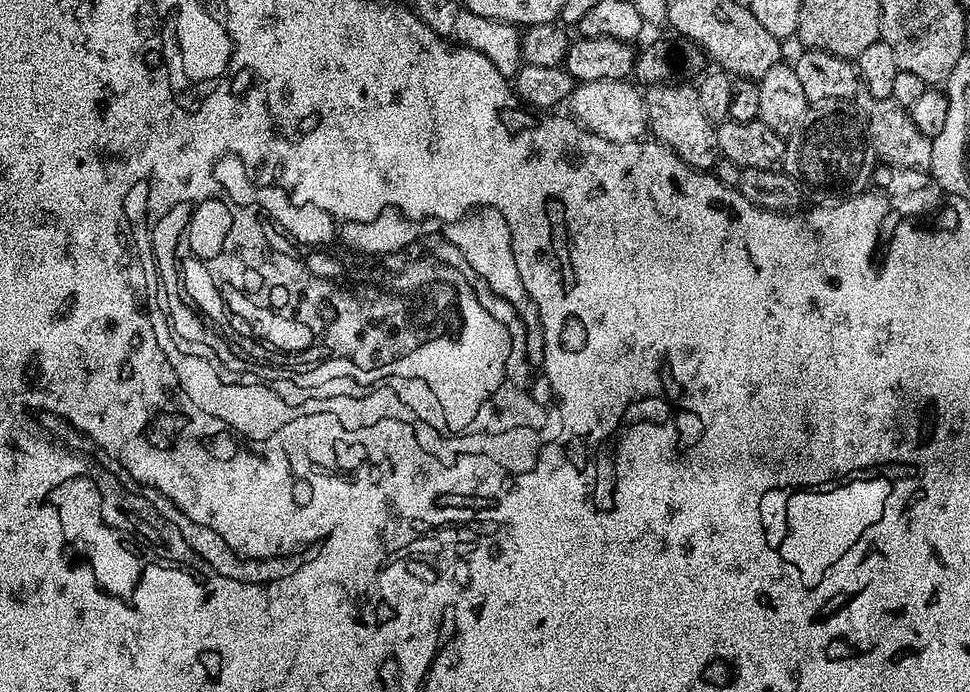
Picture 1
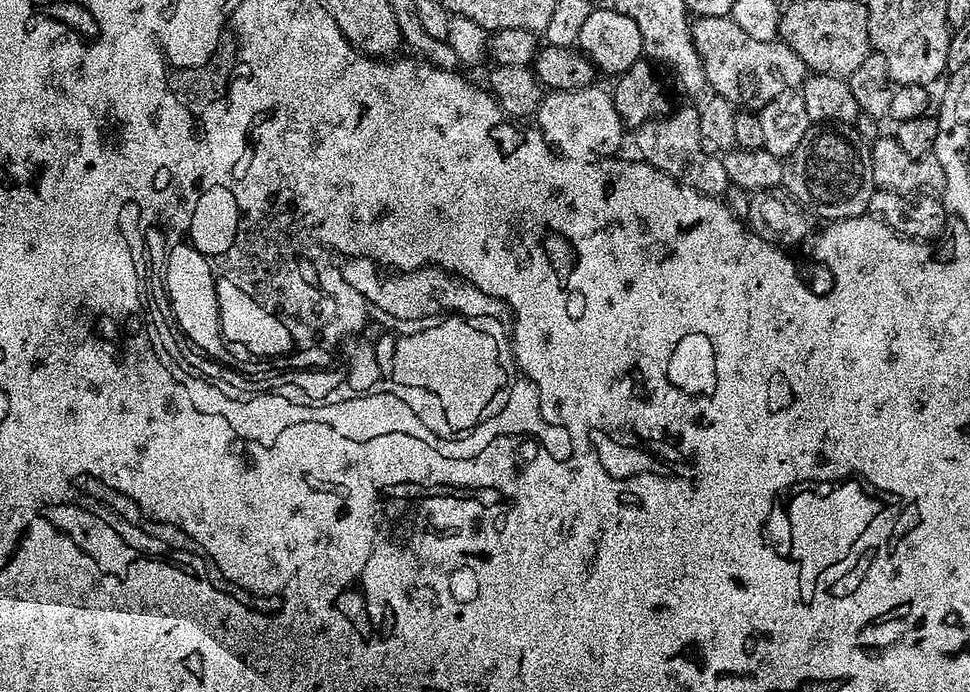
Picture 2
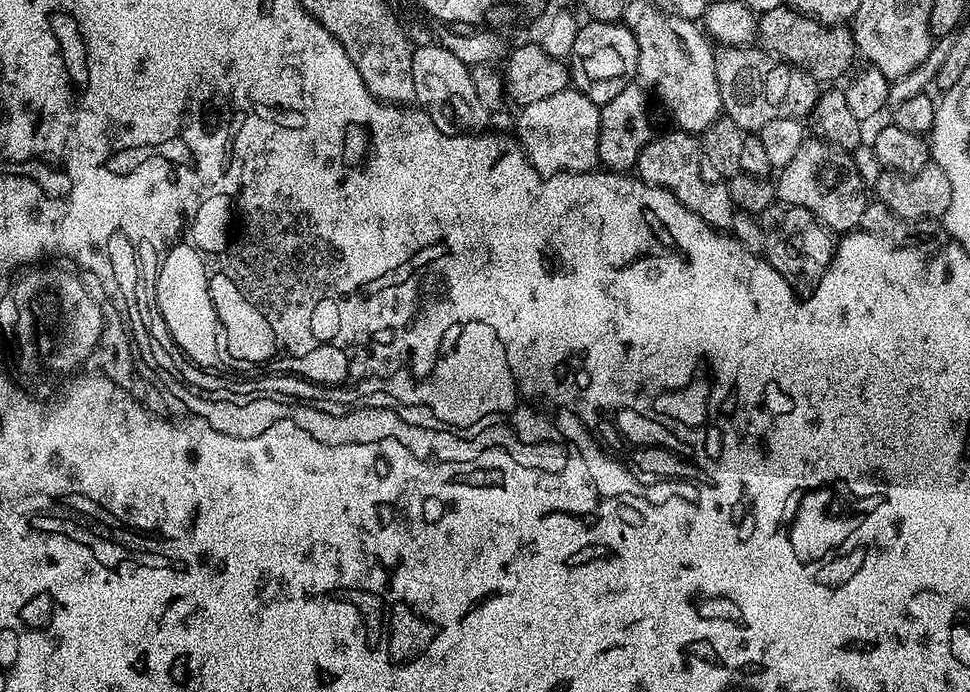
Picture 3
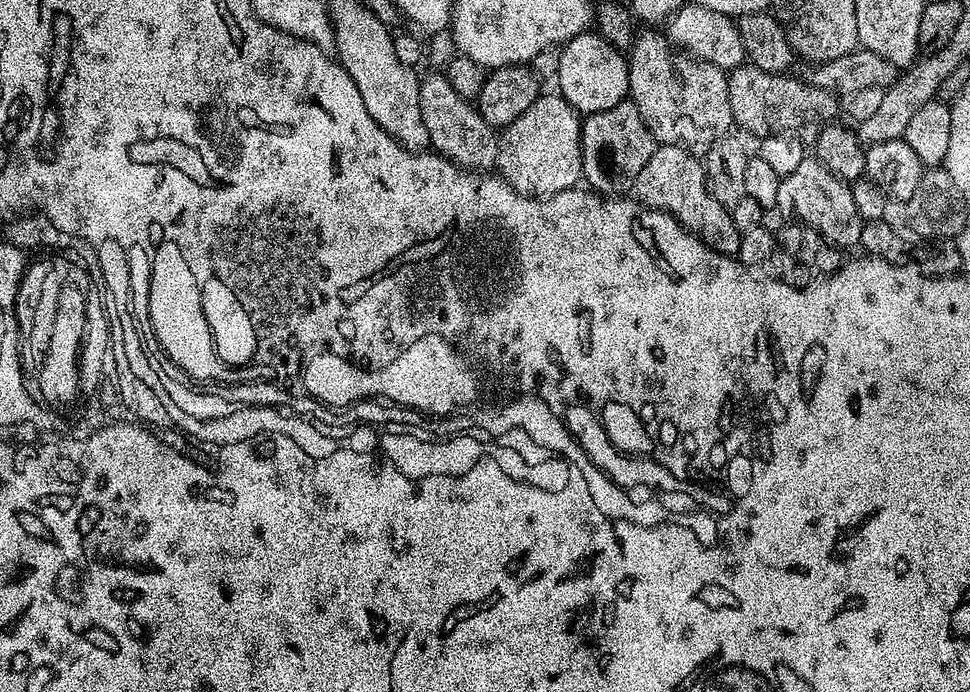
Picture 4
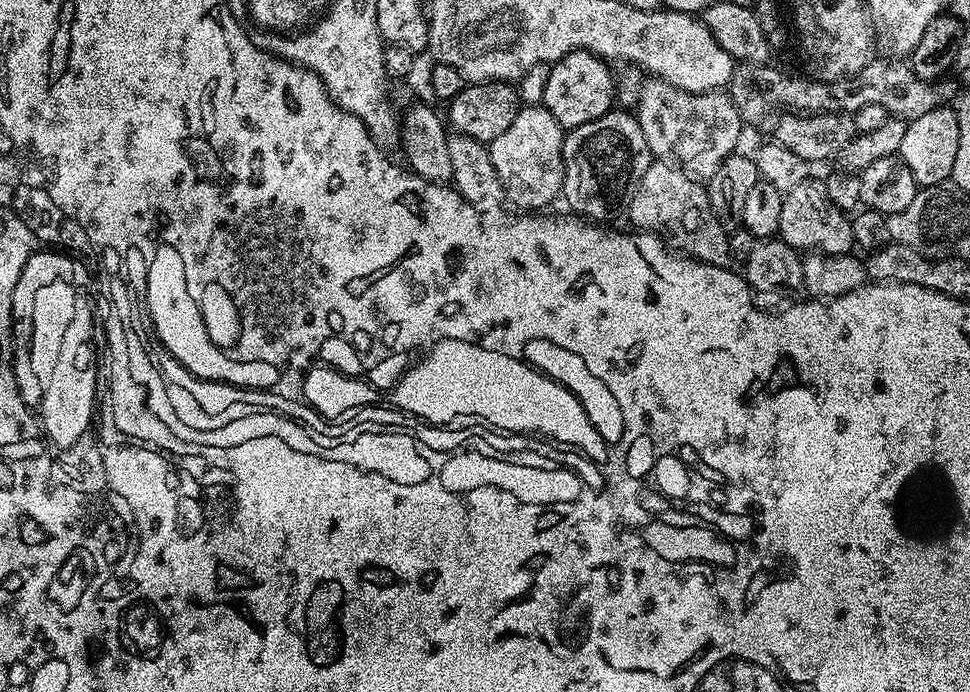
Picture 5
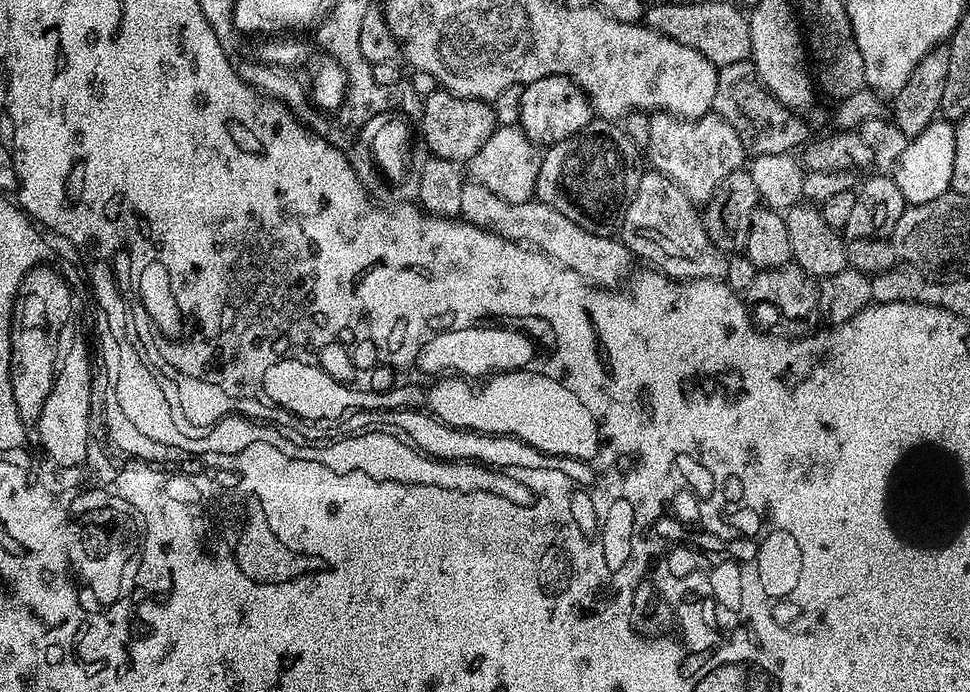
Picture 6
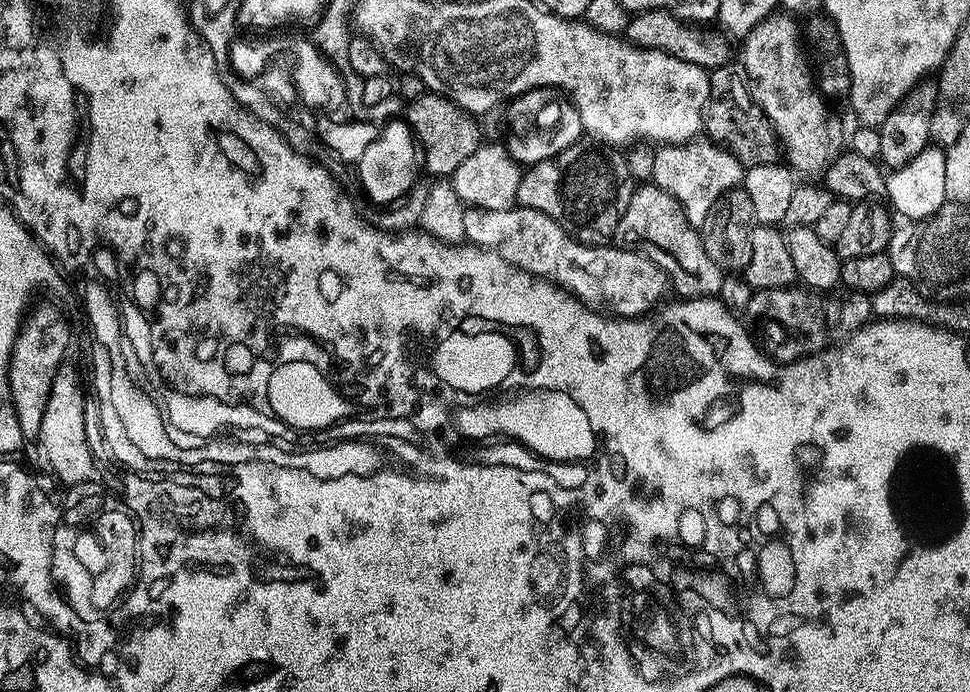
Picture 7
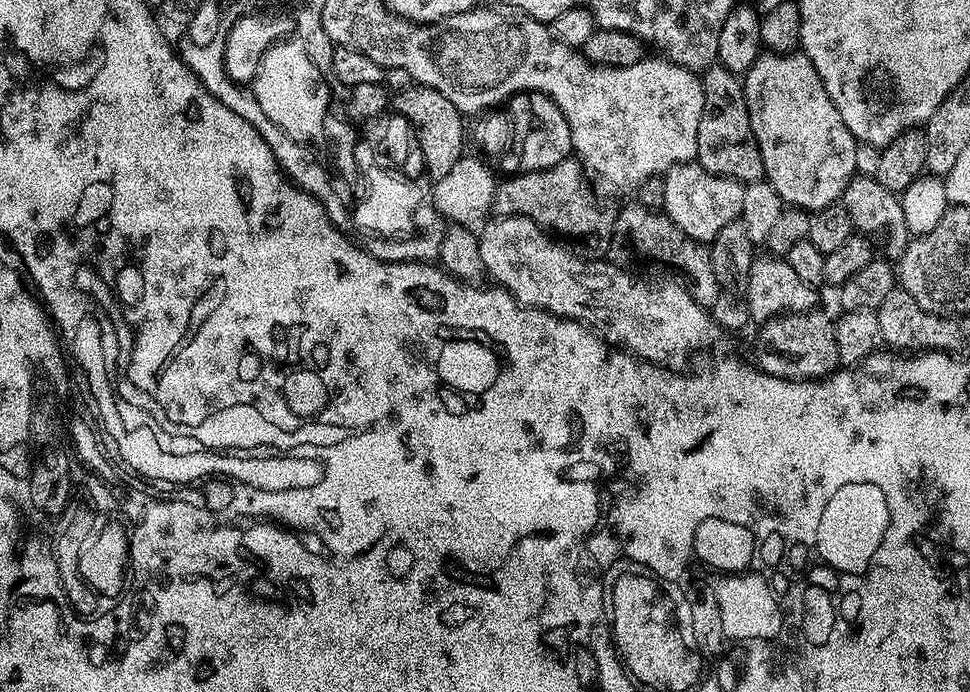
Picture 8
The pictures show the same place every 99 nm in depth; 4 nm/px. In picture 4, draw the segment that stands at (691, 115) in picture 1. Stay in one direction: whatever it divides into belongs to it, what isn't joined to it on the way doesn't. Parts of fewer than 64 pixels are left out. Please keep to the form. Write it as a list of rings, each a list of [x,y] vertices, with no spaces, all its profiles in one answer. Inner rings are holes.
[[[677,144],[657,146],[654,154],[650,154],[650,162],[642,166],[642,174],[638,174],[634,196],[646,208],[670,213],[683,228],[714,251],[739,257],[741,233],[738,226],[734,226],[730,209],[708,193],[701,157],[689,149],[679,148]]]

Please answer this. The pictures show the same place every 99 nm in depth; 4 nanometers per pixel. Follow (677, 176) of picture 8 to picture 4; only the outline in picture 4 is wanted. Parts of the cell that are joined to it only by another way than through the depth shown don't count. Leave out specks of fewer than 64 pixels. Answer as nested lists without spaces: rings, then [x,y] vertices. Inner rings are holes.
[[[663,31],[644,32],[641,36],[639,33],[632,41],[627,61],[628,95],[632,104],[638,106],[638,114],[642,114],[650,134],[654,134],[657,145],[677,144],[679,148],[689,150],[708,150],[733,131],[728,72],[725,69],[705,64],[677,50]]]

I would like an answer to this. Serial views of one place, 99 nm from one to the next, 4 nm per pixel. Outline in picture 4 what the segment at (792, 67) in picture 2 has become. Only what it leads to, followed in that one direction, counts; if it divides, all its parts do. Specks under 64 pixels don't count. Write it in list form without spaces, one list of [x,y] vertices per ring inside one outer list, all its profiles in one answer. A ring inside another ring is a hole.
[[[745,62],[740,67],[733,68],[728,72],[728,89],[730,90],[730,110],[732,111],[733,121],[739,127],[741,124],[746,131],[753,132],[756,138],[777,134],[815,138],[820,135],[823,128],[837,119],[837,97],[829,89],[814,86],[807,79],[795,80],[792,74],[777,74],[767,72],[761,68],[755,68],[751,62]]]

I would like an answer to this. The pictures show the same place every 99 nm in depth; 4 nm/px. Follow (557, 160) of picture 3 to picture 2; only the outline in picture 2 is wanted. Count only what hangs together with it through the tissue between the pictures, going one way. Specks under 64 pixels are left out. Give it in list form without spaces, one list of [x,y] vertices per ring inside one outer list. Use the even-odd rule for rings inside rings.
[[[599,86],[582,90],[566,90],[565,92],[549,91],[543,97],[540,108],[534,115],[535,123],[549,143],[554,145],[563,155],[573,158],[612,158],[617,155],[620,143],[624,140],[626,125],[621,120],[618,110],[612,101],[611,91],[603,92]]]

